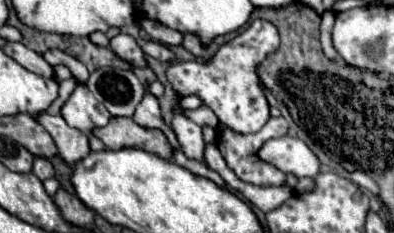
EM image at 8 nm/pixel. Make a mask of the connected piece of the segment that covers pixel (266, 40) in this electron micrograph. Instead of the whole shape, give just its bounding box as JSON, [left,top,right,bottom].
[167,19,279,133]

